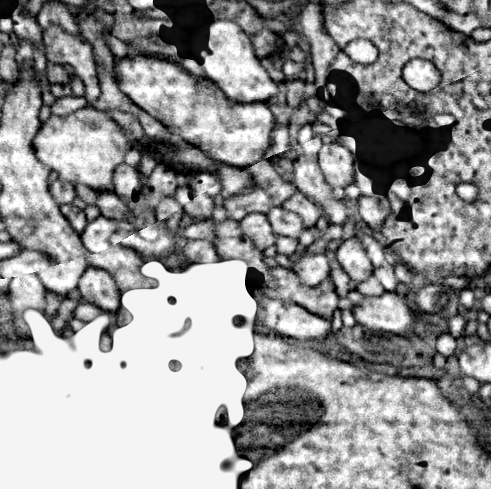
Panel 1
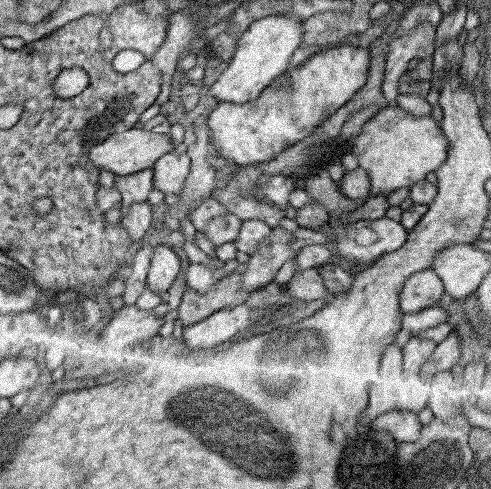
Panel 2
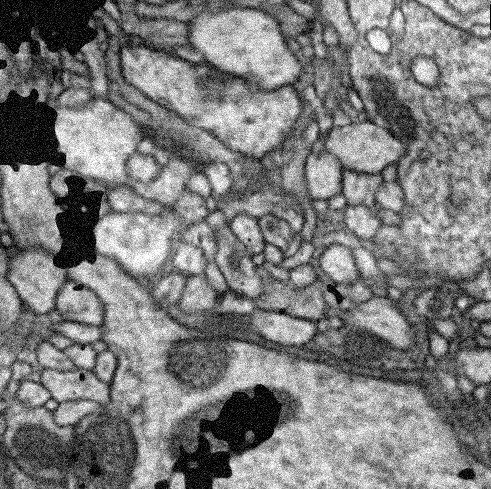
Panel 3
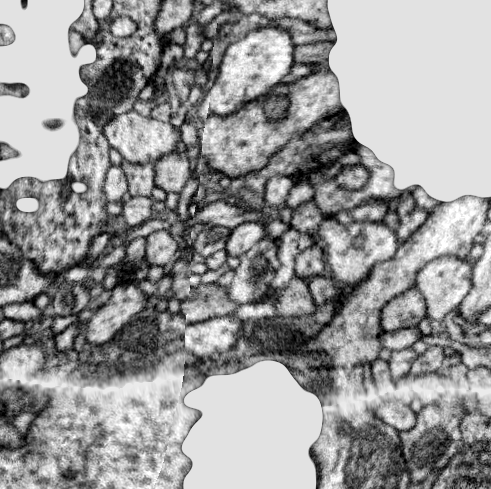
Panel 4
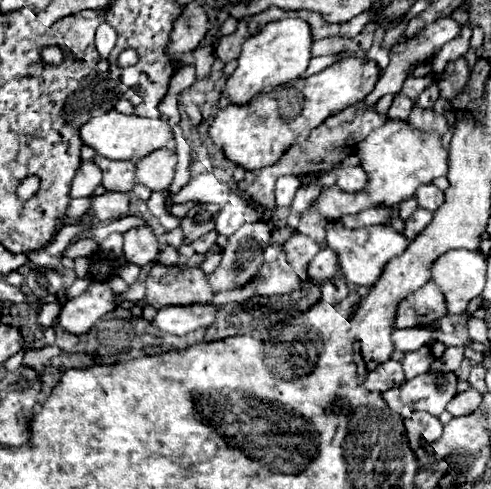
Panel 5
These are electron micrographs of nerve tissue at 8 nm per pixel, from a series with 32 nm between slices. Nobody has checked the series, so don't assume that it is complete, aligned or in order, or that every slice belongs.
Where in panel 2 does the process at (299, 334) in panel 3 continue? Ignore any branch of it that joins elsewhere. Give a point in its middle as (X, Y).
(225, 324)

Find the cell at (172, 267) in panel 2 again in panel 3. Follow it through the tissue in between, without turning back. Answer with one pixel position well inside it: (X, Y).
(337, 261)

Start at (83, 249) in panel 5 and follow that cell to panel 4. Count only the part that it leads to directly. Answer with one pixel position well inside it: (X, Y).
(115, 256)

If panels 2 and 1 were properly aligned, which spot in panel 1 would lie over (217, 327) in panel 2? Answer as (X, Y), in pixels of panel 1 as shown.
(297, 322)

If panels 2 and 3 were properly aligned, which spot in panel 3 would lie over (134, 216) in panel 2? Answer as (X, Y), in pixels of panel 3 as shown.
(362, 217)

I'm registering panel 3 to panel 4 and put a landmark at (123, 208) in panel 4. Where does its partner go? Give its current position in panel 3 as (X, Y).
(380, 219)

